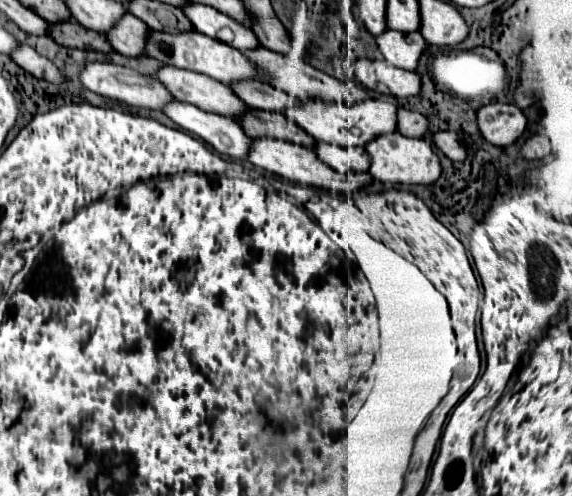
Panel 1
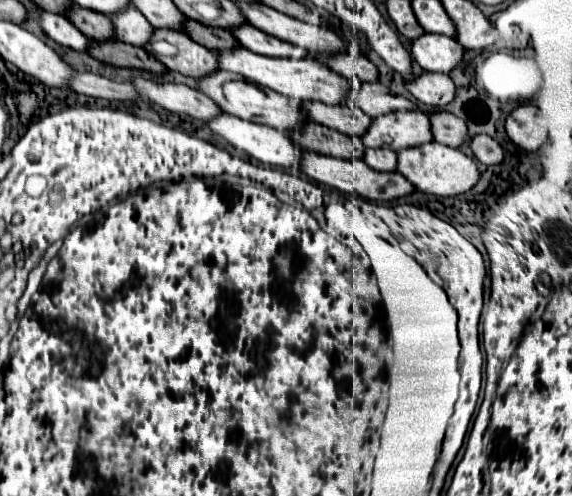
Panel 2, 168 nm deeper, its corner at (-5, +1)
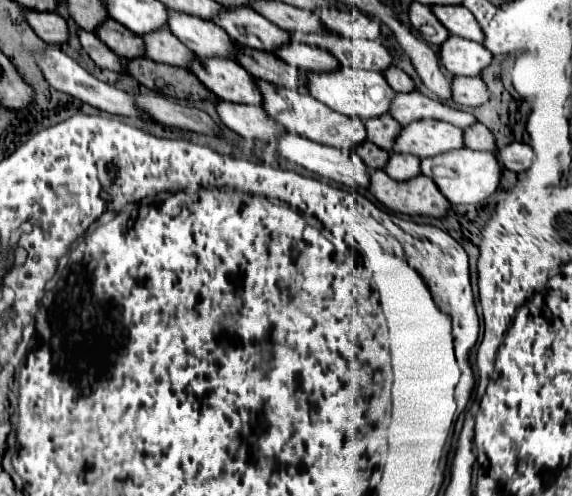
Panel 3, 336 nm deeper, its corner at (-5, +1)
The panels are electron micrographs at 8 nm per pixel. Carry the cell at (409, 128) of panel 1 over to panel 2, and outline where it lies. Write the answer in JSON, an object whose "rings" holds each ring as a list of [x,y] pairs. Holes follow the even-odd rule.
{"rings":[[[439,111],[435,115],[429,115],[429,121],[433,125],[435,141],[439,141],[443,145],[461,147],[469,139],[469,131],[467,131],[465,123],[459,117],[455,117],[453,113]]]}

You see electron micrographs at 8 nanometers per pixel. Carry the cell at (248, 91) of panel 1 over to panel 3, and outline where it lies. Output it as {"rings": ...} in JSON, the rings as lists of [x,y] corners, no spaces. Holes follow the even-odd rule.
{"rings":[[[379,115],[379,117],[369,117],[363,121],[365,131],[367,131],[367,139],[371,143],[375,143],[377,147],[389,151],[391,143],[395,141],[395,131],[399,131],[399,123],[395,123],[395,119],[391,119],[389,115]]]}

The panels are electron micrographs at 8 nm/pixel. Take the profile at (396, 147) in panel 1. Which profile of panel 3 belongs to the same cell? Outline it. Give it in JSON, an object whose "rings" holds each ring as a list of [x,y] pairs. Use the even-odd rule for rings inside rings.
{"rings":[[[453,149],[447,153],[439,153],[435,157],[421,159],[421,173],[435,181],[445,199],[451,199],[453,205],[459,203],[479,203],[487,199],[499,185],[499,161],[493,153],[473,151],[473,149]]]}

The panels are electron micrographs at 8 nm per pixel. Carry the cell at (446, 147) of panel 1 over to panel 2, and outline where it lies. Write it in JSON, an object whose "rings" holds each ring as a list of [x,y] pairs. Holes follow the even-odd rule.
{"rings":[[[477,135],[471,139],[471,149],[483,165],[499,165],[505,161],[505,149],[487,135]]]}

